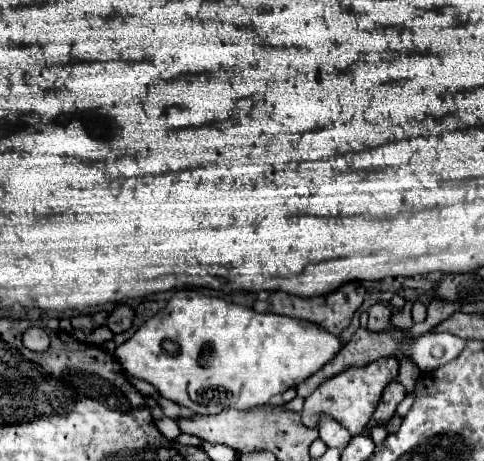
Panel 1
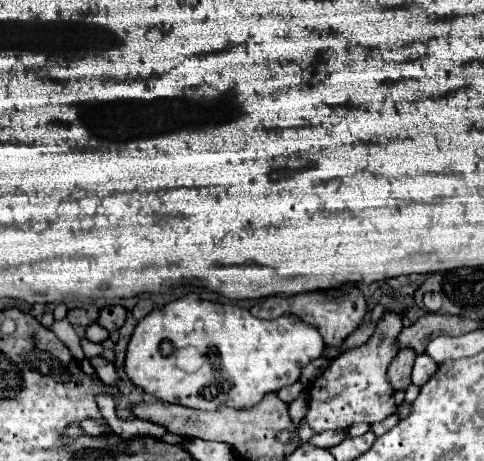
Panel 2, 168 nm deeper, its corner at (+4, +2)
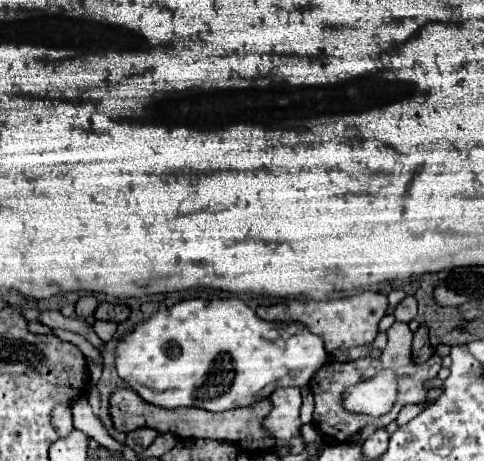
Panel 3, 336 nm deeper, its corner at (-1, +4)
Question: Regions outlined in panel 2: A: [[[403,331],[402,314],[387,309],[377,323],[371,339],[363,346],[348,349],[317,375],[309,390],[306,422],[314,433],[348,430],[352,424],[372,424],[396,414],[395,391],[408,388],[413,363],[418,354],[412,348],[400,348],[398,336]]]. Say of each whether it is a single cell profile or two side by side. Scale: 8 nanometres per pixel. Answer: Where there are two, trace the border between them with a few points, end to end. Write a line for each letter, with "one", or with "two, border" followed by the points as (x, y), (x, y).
A: two, border (400, 348), (387, 366), (386, 371), (390, 384), (395, 390)

